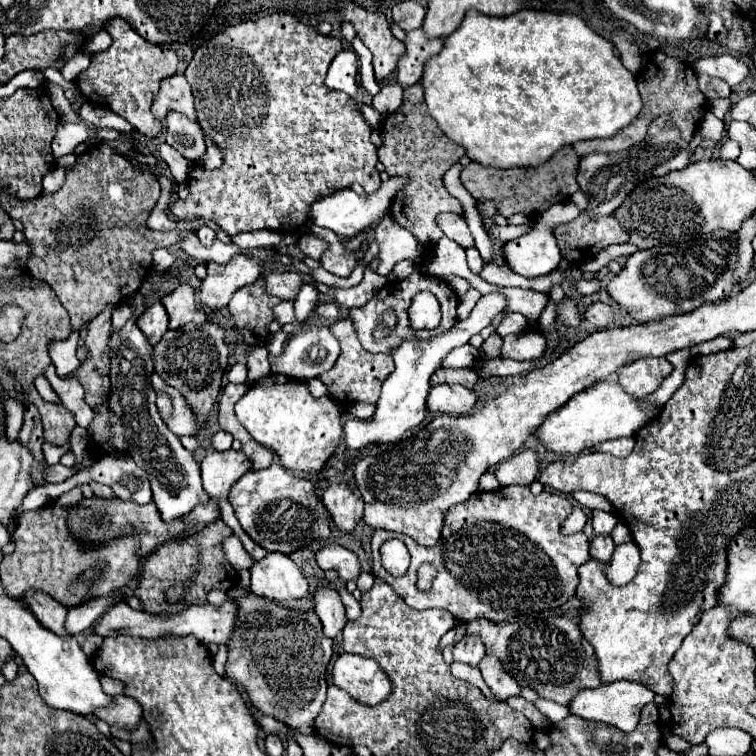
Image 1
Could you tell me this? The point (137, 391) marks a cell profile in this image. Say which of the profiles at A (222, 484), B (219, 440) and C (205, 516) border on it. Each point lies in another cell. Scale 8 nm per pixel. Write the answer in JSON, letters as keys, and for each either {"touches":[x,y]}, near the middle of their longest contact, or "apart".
{"A":{"touches":[201,482]},"B":"apart","C":{"touches":[197,506]}}

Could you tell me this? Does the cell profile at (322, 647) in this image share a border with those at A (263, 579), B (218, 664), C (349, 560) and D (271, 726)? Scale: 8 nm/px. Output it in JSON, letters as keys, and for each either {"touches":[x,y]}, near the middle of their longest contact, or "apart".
{"A":{"touches":[264,598]},"B":{"touches":[226,659]},"C":"apart","D":{"touches":[277,720]}}

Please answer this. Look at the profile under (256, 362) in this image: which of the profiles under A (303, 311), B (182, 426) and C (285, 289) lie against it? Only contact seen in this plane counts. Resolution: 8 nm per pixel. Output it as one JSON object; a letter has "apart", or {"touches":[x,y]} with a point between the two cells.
{"A":"apart","B":"apart","C":"apart"}

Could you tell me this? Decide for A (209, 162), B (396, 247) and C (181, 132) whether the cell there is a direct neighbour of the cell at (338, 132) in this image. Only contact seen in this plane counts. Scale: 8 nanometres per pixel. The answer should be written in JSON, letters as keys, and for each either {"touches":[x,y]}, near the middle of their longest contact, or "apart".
{"A":{"touches":[217,149]},"B":"apart","C":{"touches":[201,128]}}

